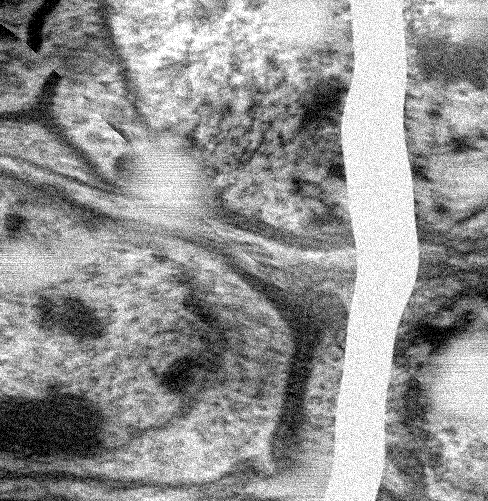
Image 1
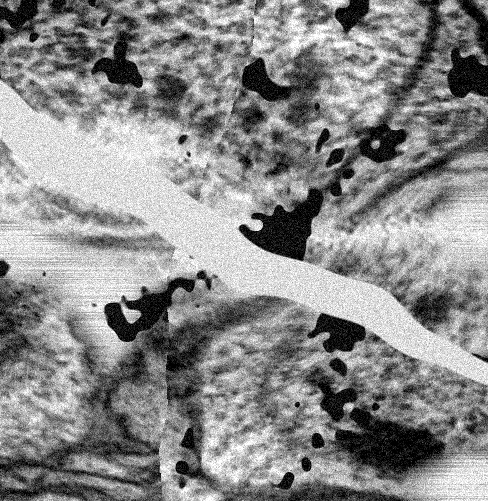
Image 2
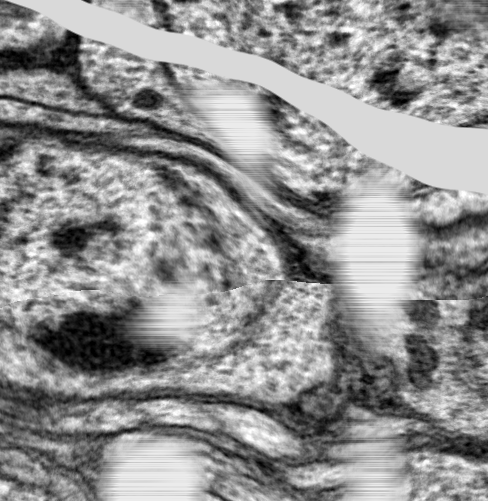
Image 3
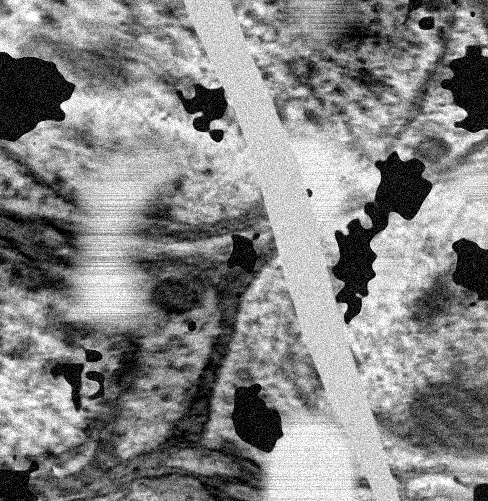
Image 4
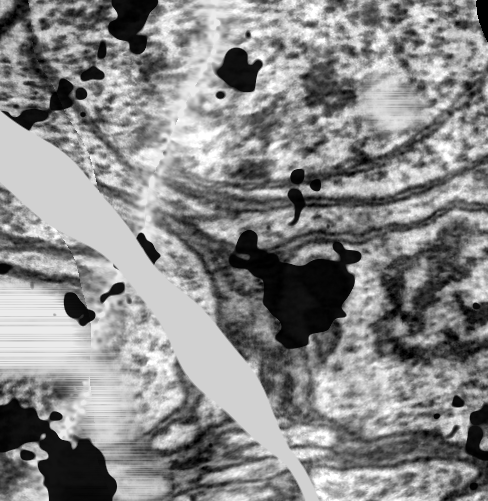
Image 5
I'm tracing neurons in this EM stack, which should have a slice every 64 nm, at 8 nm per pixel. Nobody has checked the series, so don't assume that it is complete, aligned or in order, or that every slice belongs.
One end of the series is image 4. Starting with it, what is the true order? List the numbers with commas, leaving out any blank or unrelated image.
4, 1, 3, 5, 2

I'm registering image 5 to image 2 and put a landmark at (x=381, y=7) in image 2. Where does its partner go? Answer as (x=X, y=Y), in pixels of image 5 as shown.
(x=75, y=3)

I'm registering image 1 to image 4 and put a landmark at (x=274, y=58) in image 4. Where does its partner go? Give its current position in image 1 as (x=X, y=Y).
(x=264, y=42)

